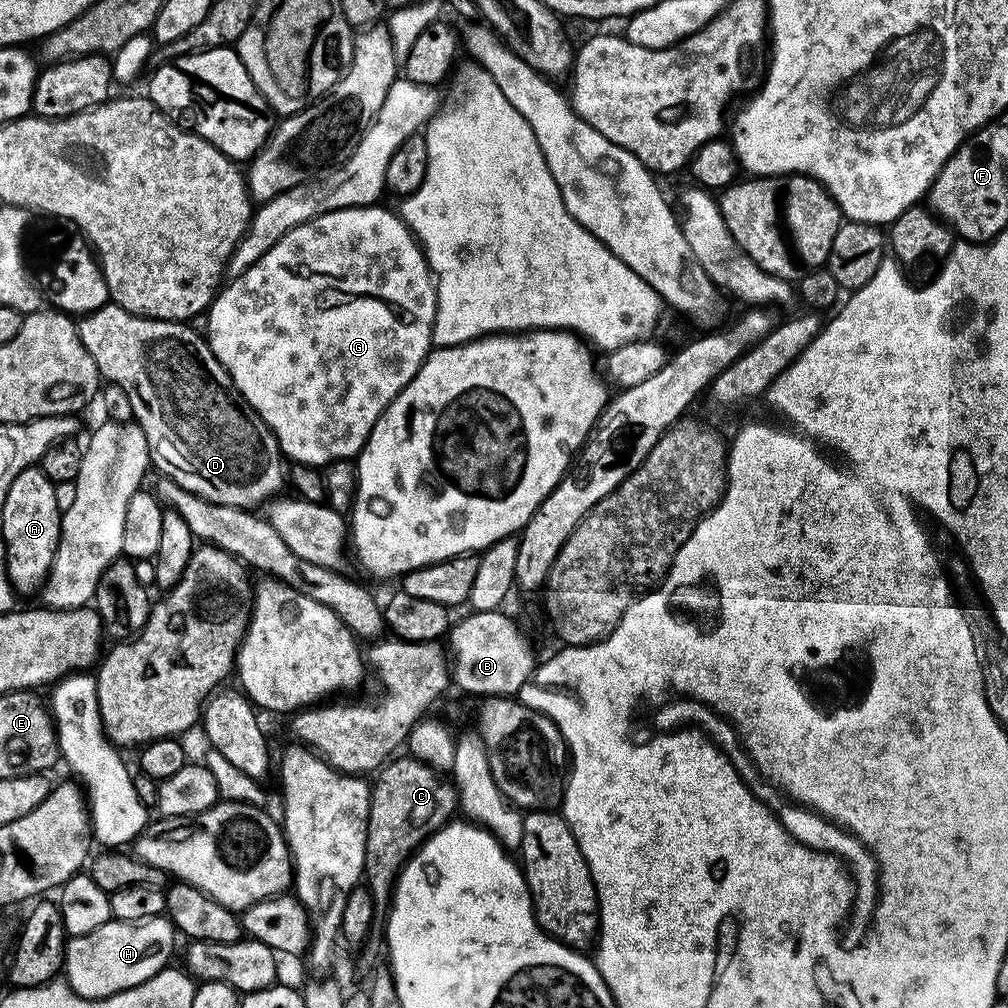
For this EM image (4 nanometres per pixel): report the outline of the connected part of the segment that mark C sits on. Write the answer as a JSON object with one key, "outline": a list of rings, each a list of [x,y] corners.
{"outline":[[[400,755],[389,759],[375,773],[376,781],[373,779],[370,784],[372,797],[368,811],[363,879],[372,896],[376,915],[380,918],[387,917],[392,906],[392,892],[404,863],[458,812],[456,785],[451,779],[418,762],[413,756]]]}

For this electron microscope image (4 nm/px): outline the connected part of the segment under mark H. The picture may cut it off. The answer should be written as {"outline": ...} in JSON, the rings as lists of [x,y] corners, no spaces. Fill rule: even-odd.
{"outline":[[[155,916],[139,924],[110,919],[92,933],[71,937],[64,945],[63,979],[82,998],[97,1000],[154,978],[169,967],[178,932],[172,921]]]}

